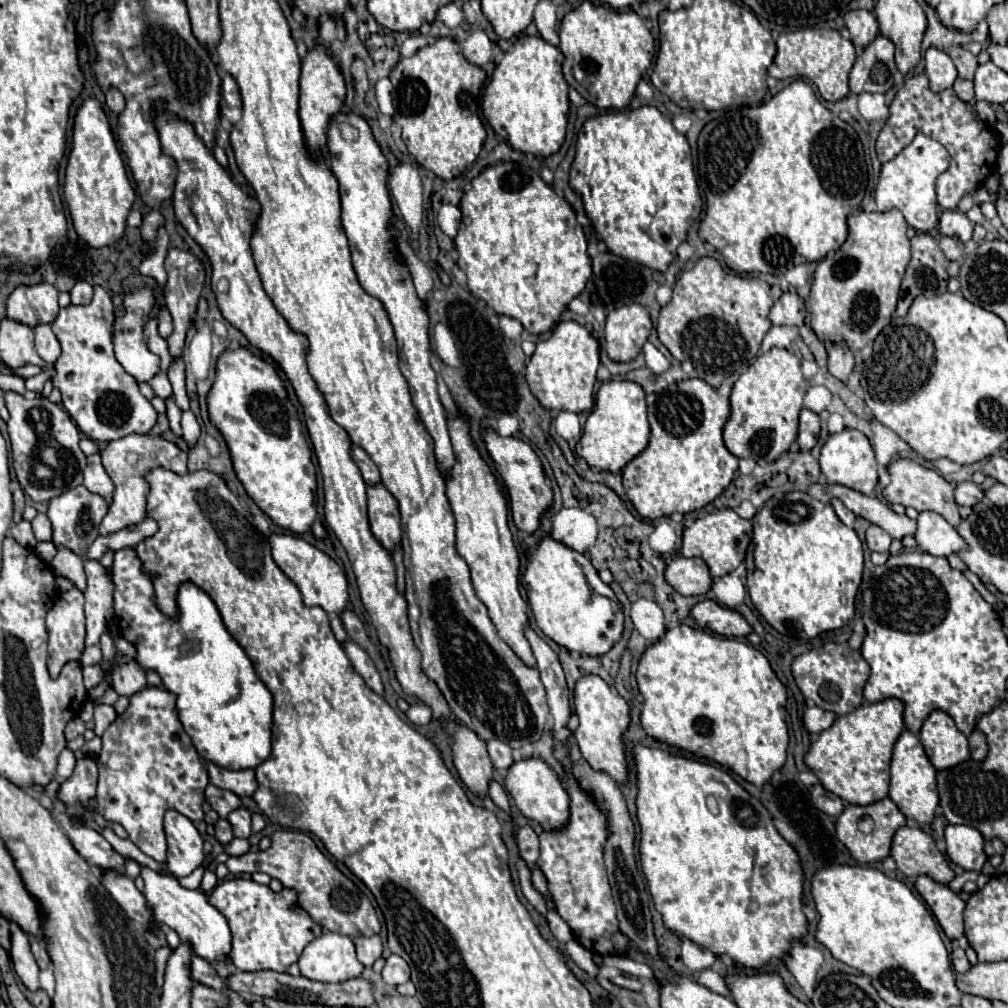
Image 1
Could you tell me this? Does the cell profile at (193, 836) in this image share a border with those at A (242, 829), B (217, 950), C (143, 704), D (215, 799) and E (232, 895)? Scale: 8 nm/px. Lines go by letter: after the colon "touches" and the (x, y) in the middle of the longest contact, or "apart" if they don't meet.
A: apart
B: touches (167, 875)
C: touches (164, 831)
D: apart
E: apart

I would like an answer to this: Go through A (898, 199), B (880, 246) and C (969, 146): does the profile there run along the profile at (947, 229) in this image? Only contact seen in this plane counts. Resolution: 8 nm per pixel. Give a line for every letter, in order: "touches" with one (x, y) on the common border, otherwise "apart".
A: touches (938, 218)
B: apart
C: touches (948, 209)

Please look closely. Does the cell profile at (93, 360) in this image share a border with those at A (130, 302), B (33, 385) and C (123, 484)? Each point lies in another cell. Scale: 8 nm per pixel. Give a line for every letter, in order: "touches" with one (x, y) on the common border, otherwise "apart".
A: touches (115, 356)
B: touches (54, 372)
C: touches (128, 434)

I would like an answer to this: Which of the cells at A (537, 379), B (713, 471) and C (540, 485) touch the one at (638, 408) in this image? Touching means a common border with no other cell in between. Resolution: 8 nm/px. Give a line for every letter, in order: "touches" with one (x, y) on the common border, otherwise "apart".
A: touches (593, 405)
B: touches (648, 439)
C: apart

